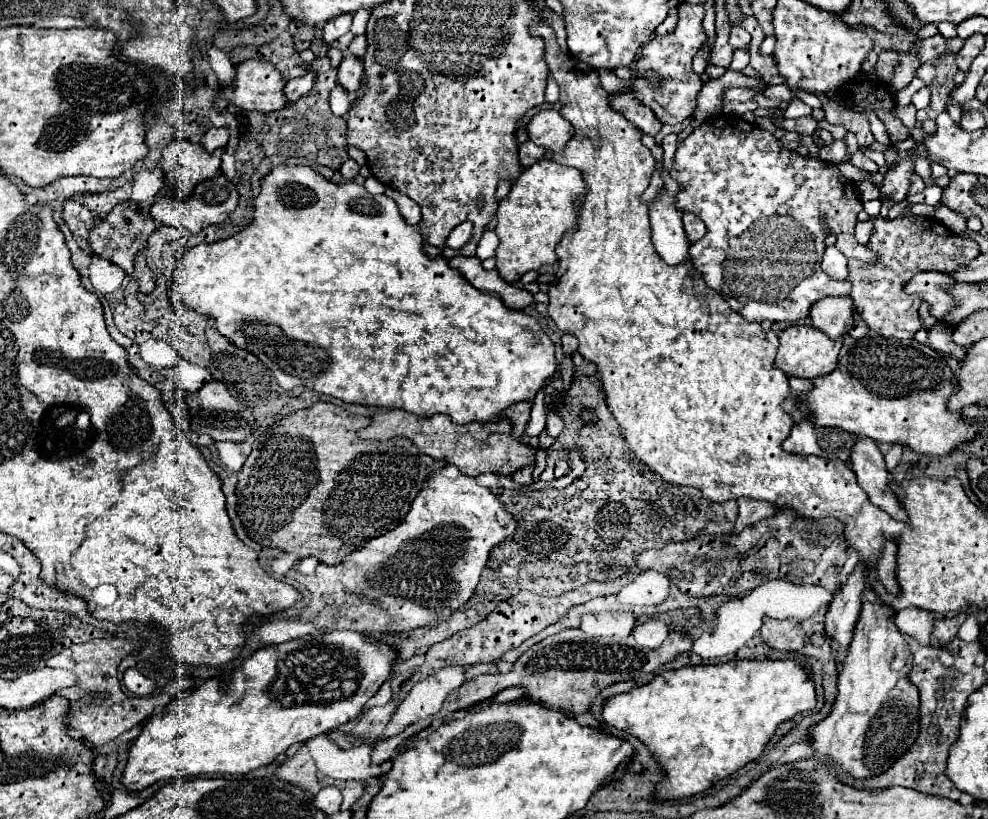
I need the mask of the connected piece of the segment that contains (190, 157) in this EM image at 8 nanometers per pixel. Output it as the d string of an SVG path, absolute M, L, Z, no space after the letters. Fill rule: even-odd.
M178 138L170 142L162 150L162 172L164 172L164 184L170 190L174 198L190 198L196 184L216 176L220 172L220 154L222 150L216 150L214 154L208 154L200 144L194 144L186 138Z

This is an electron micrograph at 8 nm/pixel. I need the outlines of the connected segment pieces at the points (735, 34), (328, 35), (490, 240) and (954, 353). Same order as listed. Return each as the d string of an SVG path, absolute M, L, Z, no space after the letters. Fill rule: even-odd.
M734 26L730 32L730 46L732 48L744 48L750 42L750 34L742 26Z
M340 14L336 18L330 18L322 30L324 42L330 44L332 40L338 40L340 36L344 36L350 30L350 24L352 24L352 14Z
M492 230L484 232L476 249L476 251L478 251L478 258L480 258L480 260L484 260L490 257L494 257L494 252L496 252L498 245L499 238L496 236L496 234L494 234L494 232L492 232Z
M936 322L936 324L928 330L928 344L930 344L934 350L938 350L938 352L942 352L942 354L946 354L946 356L952 356L952 358L956 358L958 362L962 362L968 348L958 346L958 344L952 340L952 332L954 332L954 330L948 330L948 326L940 326L940 322Z

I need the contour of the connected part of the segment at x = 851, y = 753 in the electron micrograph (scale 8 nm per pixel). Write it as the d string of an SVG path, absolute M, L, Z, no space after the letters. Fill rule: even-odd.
M882 600L862 602L862 612L856 624L854 638L848 646L848 656L838 678L838 696L832 712L810 728L810 738L818 754L832 756L846 772L856 778L870 778L882 774L890 764L902 756L918 736L918 688L910 682L908 672L912 668L912 652L898 632L892 620L892 608Z

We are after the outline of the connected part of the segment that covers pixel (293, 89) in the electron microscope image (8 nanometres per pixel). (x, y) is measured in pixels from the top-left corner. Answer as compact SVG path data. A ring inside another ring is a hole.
M308 72L306 76L300 76L300 78L290 78L284 88L288 102L296 102L300 96L310 92L310 88L314 86L314 78L316 78L316 72Z

